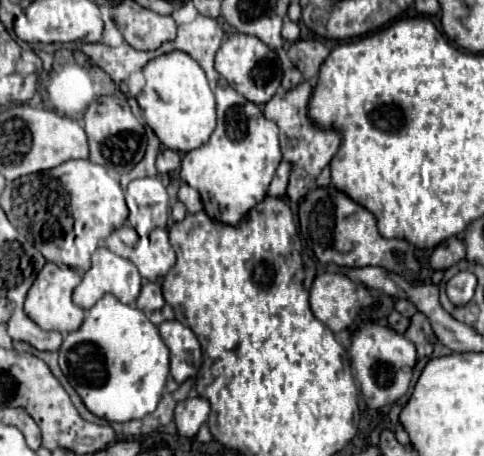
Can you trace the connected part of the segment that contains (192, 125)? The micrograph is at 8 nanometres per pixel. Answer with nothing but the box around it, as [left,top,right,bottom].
[136,52,216,152]

